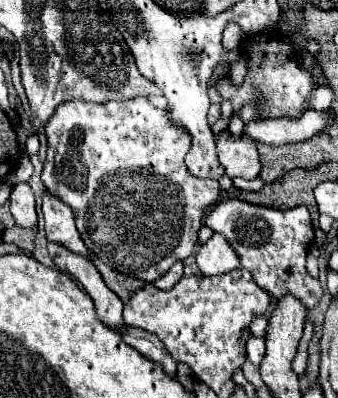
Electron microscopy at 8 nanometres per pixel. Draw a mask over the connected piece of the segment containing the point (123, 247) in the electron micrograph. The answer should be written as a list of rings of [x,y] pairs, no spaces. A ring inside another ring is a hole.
[[[133,98],[133,100],[123,100],[123,102],[111,100],[111,102],[105,102],[105,104],[93,104],[93,102],[83,102],[83,100],[67,100],[53,112],[51,122],[47,122],[47,126],[45,126],[45,132],[47,132],[49,148],[47,148],[47,158],[45,158],[45,168],[41,172],[41,180],[51,194],[59,196],[65,204],[71,206],[71,210],[75,212],[77,230],[79,230],[83,242],[93,242],[93,244],[97,244],[97,250],[105,250],[105,256],[103,256],[105,264],[111,264],[115,270],[119,270],[123,274],[141,278],[145,282],[153,282],[155,278],[163,276],[175,262],[185,260],[187,256],[193,254],[193,248],[197,244],[197,232],[203,226],[203,214],[211,204],[215,204],[220,199],[221,189],[216,180],[189,176],[183,158],[190,150],[191,136],[184,129],[173,126],[169,122],[165,110],[155,108],[147,98]]]

